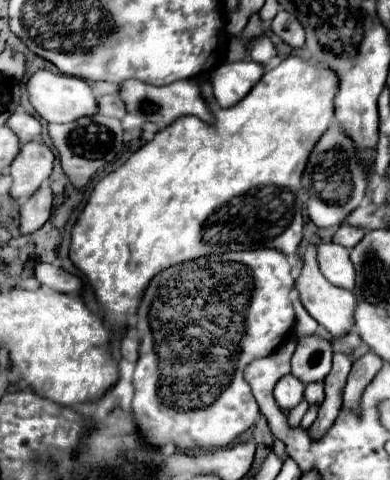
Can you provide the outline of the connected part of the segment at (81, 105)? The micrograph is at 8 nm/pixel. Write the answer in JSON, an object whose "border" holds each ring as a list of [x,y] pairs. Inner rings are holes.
{"border":[[[38,71],[28,81],[28,93],[30,93],[32,107],[48,123],[72,123],[72,121],[78,121],[80,117],[92,117],[98,113],[98,99],[94,97],[92,87],[88,85],[88,81],[80,77]]]}

